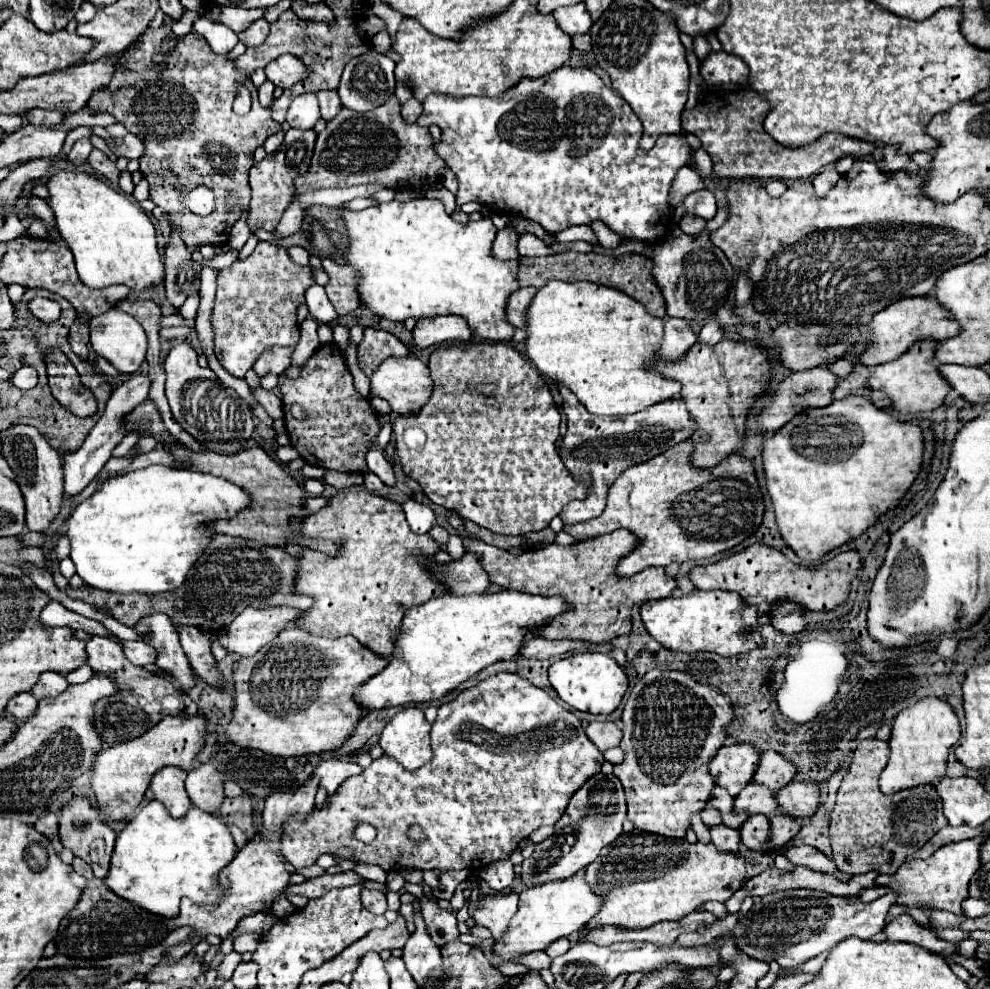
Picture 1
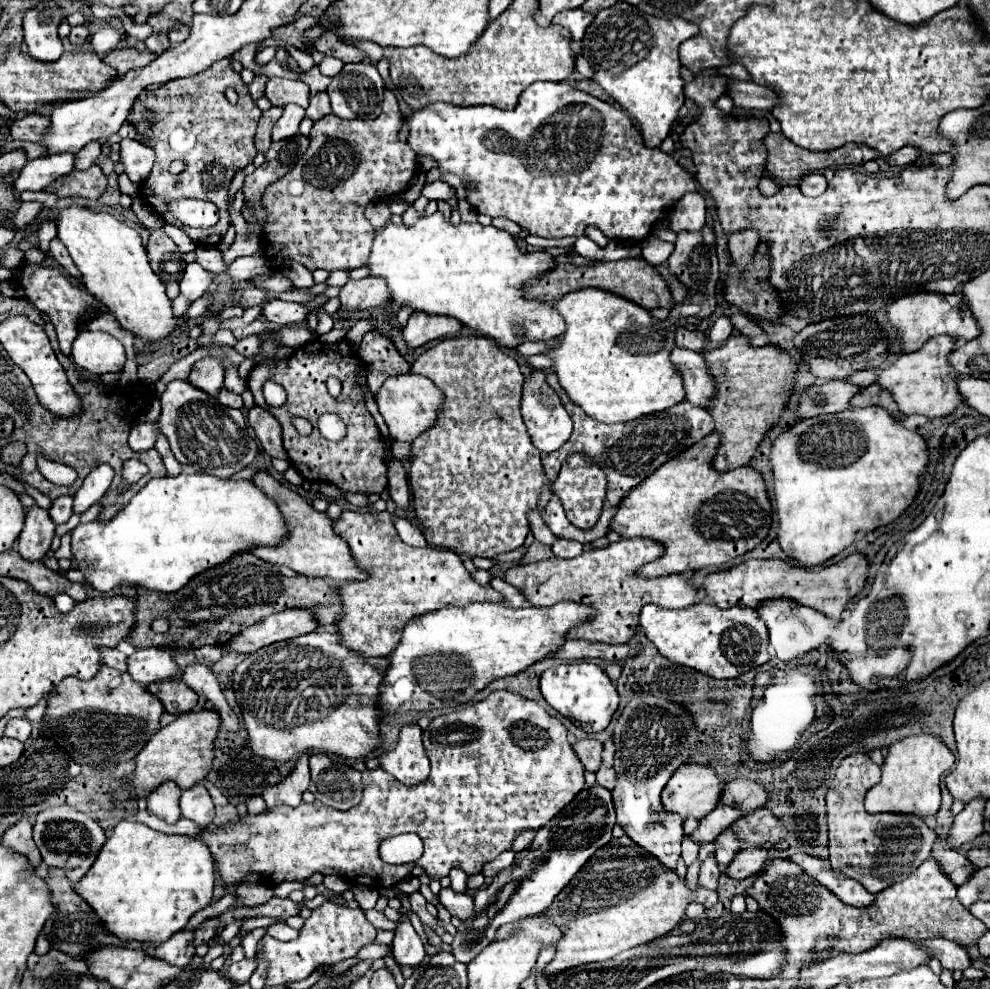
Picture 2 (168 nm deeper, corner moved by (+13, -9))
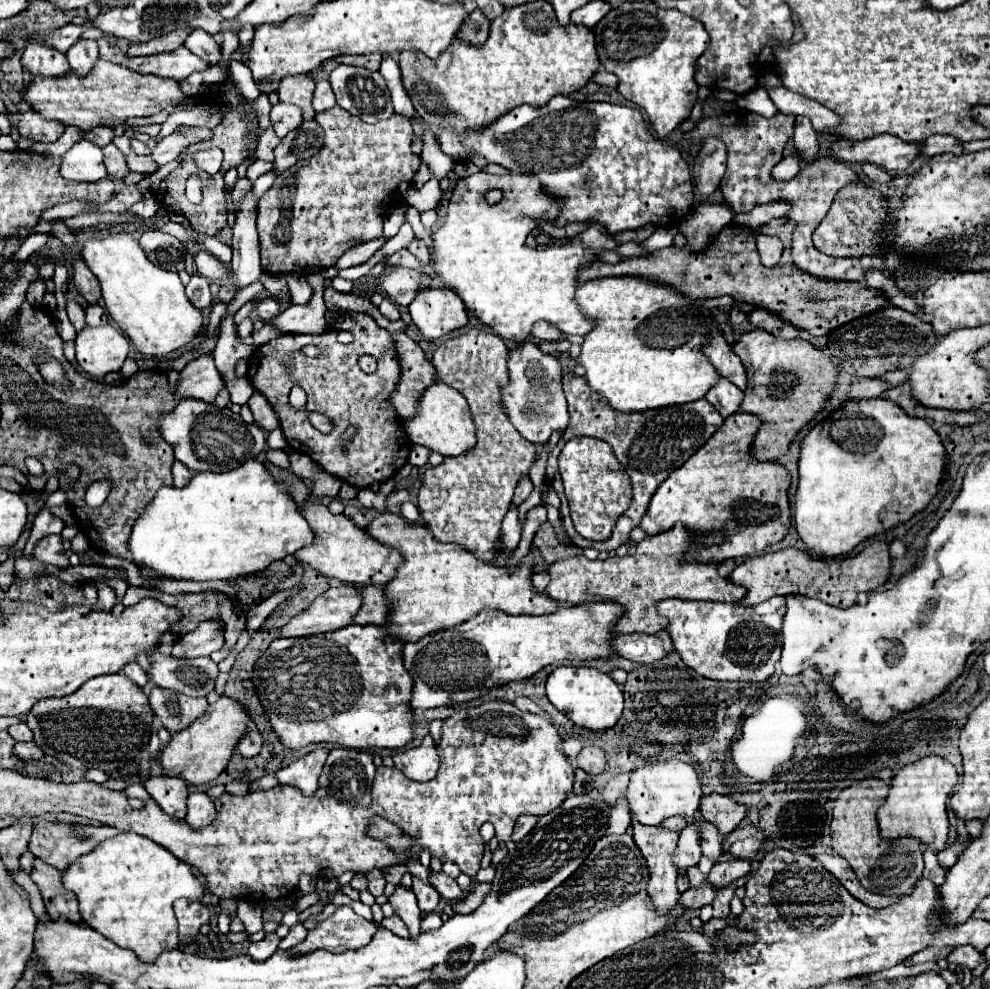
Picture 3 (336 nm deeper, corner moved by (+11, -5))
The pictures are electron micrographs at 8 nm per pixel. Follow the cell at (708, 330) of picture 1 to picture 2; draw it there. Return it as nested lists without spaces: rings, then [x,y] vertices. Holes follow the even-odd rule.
[[[721,316],[721,318],[713,324],[713,328],[709,330],[709,342],[721,344],[721,342],[725,342],[731,334],[733,334],[733,324],[729,324],[729,318]]]

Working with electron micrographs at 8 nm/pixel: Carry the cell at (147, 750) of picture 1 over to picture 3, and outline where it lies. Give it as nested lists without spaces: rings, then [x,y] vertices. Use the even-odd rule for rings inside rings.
[[[221,696],[215,704],[209,704],[205,714],[193,720],[187,728],[171,734],[169,744],[165,744],[161,750],[163,776],[179,776],[193,786],[201,786],[215,780],[227,768],[233,748],[247,732],[247,726],[249,726],[247,710],[235,700]]]

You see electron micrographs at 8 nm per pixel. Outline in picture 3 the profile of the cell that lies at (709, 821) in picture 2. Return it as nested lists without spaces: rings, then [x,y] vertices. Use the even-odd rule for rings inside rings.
[[[697,822],[687,824],[687,828],[681,830],[679,846],[675,850],[675,866],[677,868],[689,868],[699,862],[701,858],[701,826]]]

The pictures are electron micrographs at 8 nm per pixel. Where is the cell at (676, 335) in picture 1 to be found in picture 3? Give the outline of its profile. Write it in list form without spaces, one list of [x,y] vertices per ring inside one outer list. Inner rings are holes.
[[[719,376],[717,384],[711,386],[709,392],[705,394],[705,400],[711,402],[727,418],[739,410],[739,404],[743,400],[743,392],[735,384],[731,384],[725,376]]]

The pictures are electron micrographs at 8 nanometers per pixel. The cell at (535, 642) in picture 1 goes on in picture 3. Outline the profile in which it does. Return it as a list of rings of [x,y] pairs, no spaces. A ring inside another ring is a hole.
[[[665,630],[657,634],[621,634],[611,640],[611,650],[637,664],[651,664],[673,650]]]

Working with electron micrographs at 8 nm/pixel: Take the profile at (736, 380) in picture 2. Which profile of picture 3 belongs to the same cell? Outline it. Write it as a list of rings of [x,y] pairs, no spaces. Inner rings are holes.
[[[757,328],[745,332],[733,344],[733,352],[741,358],[747,372],[741,412],[755,414],[761,420],[751,444],[751,456],[761,462],[777,460],[787,452],[793,436],[823,408],[837,378],[837,366],[825,352],[803,338],[775,338]]]

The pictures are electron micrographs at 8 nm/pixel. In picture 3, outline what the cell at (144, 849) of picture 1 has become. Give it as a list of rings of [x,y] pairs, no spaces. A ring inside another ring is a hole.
[[[121,832],[83,856],[63,874],[63,886],[77,894],[79,912],[93,930],[123,948],[131,948],[143,962],[177,948],[173,902],[179,898],[203,902],[207,894],[203,874],[135,832]]]

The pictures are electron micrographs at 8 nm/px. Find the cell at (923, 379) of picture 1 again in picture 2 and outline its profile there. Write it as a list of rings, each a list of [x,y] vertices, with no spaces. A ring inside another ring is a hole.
[[[937,336],[931,338],[925,346],[915,352],[899,356],[893,366],[881,370],[879,386],[893,394],[899,410],[903,414],[923,414],[929,418],[935,416],[949,416],[955,412],[959,404],[963,404],[963,396],[957,388],[959,374],[949,364],[949,352],[957,348],[957,340],[953,336]]]

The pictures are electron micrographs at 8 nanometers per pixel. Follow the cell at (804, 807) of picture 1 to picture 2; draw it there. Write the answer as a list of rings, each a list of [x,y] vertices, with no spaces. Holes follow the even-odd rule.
[[[757,808],[743,816],[731,830],[741,842],[741,848],[771,848],[787,836],[785,824],[767,808]]]

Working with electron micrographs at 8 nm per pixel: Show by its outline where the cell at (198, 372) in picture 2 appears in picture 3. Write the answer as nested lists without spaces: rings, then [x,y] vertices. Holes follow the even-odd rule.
[[[211,352],[197,356],[181,370],[181,380],[175,392],[175,398],[191,396],[203,402],[215,402],[215,396],[223,388],[223,378],[213,362]]]

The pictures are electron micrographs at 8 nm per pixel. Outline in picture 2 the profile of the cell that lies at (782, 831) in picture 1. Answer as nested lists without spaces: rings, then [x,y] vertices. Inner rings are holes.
[[[749,848],[749,850],[739,850],[739,854],[733,858],[733,862],[727,866],[725,874],[729,874],[735,880],[743,880],[749,876],[755,876],[763,862],[767,858],[767,850],[763,848]]]

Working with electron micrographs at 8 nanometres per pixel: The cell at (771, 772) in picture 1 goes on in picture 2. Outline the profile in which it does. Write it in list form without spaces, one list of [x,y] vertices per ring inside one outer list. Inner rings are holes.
[[[733,780],[725,784],[725,792],[721,794],[721,804],[741,810],[741,814],[749,814],[761,808],[767,802],[767,792],[759,782],[753,780]]]

